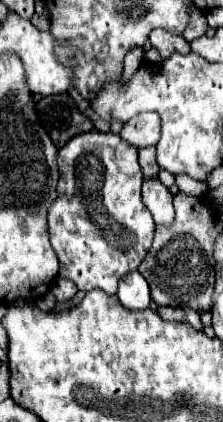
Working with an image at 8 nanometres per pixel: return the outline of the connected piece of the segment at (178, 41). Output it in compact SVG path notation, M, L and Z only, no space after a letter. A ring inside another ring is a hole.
M155 29L149 35L149 43L151 43L151 47L155 47L159 51L163 61L169 57L169 53L175 53L175 51L189 53L189 43L181 35L173 35L165 29Z

